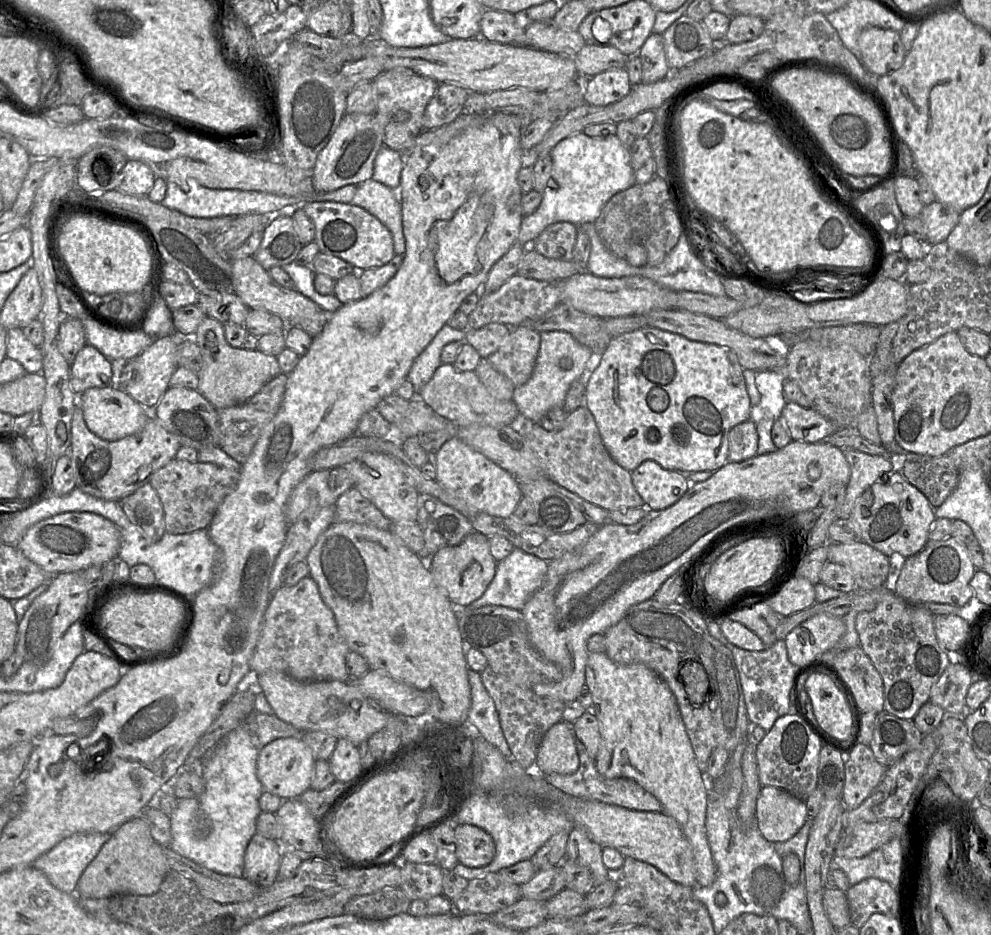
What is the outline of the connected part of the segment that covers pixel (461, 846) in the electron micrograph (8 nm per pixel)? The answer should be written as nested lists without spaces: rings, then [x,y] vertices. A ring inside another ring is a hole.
[[[454,824],[459,863],[478,868],[492,862],[496,848],[493,838],[483,829],[470,824]]]

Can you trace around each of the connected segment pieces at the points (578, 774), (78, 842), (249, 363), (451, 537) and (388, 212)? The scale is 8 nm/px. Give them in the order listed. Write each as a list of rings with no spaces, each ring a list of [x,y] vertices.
[[[578,739],[576,740],[576,748],[580,764],[575,773],[570,775],[542,775],[552,786],[566,794],[583,800],[599,801],[635,811],[663,812],[663,807],[659,800],[635,781],[626,778],[607,779],[603,777],[597,771],[595,760],[589,757],[585,746]]]
[[[78,833],[64,838],[32,864],[62,892],[76,895],[77,883],[112,833]]]
[[[206,316],[192,337],[201,349],[203,367],[198,374],[198,391],[216,408],[240,405],[258,393],[274,377],[282,373],[278,359],[259,350],[234,348],[226,340],[224,324]]]
[[[419,494],[416,522],[423,531],[428,558],[443,547],[459,544],[474,531],[468,517],[428,494]]]
[[[368,179],[356,185],[351,202],[375,216],[391,233],[395,255],[404,255],[405,239],[402,231],[402,209],[398,190]]]

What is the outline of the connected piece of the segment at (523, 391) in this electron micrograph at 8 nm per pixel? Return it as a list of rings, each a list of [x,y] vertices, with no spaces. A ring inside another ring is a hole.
[[[562,331],[540,332],[540,349],[535,362],[535,366],[529,380],[518,387],[515,387],[512,401],[516,404],[521,418],[539,423],[542,417],[552,408],[562,408],[566,394],[571,384],[583,378],[588,371],[589,360],[592,356],[592,351],[586,346],[578,343],[570,334]],[[563,358],[570,358],[573,362],[570,369],[560,367],[560,362]]]

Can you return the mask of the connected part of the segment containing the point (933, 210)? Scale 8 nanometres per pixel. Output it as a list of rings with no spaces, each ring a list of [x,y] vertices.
[[[939,201],[925,205],[919,216],[926,227],[928,244],[945,241],[957,225],[960,214],[961,212]]]

